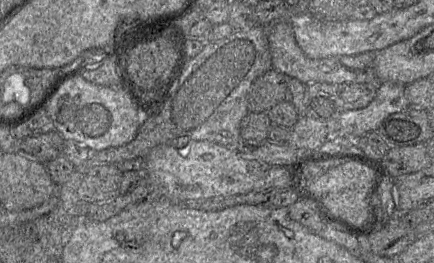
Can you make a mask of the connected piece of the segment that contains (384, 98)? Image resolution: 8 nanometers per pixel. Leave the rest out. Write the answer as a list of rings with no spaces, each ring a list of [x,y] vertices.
[[[395,82],[379,83],[376,96],[368,106],[362,109],[345,109],[339,118],[343,135],[357,140],[370,132],[377,132],[390,115],[410,107],[405,86]]]

